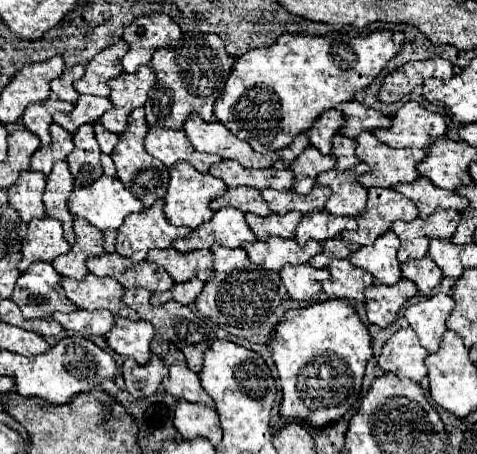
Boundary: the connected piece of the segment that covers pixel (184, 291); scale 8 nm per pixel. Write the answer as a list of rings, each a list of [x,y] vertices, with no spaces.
[[[193,278],[189,282],[183,282],[183,284],[175,284],[171,288],[171,296],[175,302],[179,304],[191,304],[195,302],[195,298],[201,294],[203,290],[203,282],[199,278]]]

